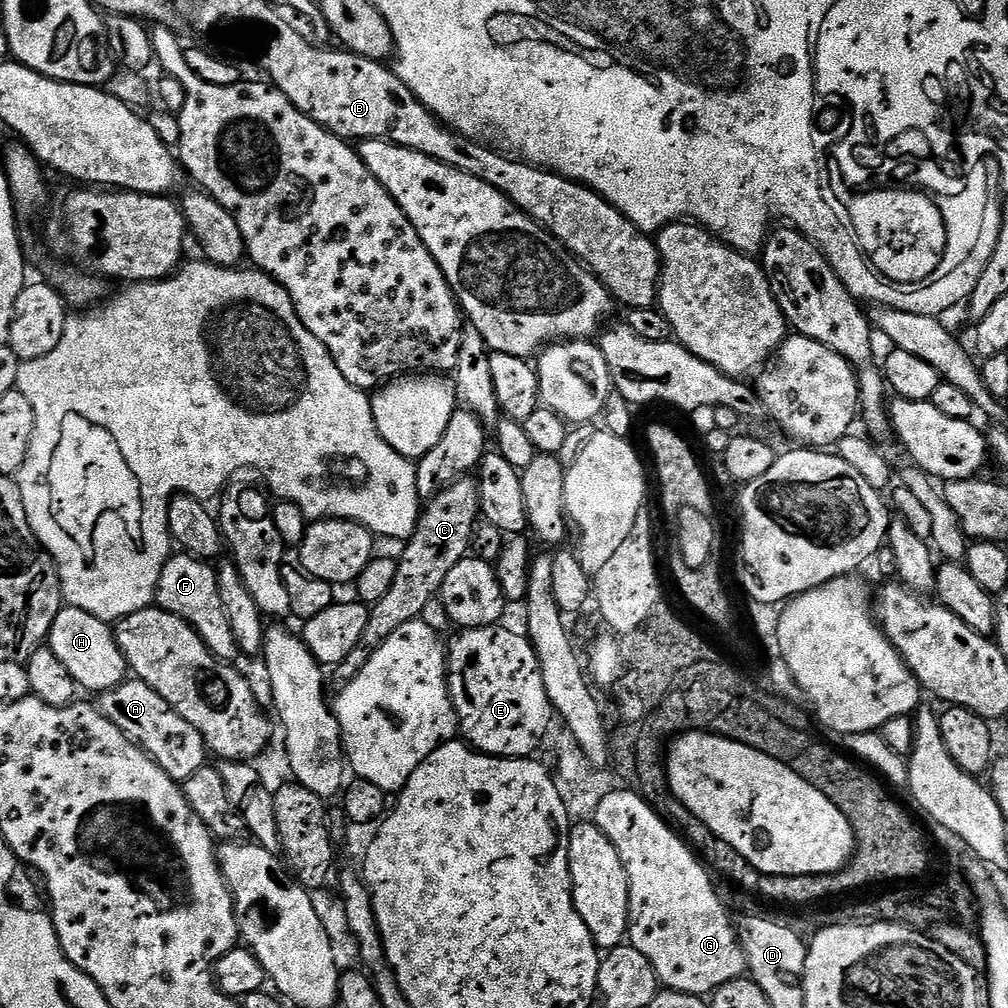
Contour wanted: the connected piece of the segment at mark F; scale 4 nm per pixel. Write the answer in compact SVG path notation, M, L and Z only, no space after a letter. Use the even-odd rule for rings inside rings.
M187 554L169 556L160 575L160 587L156 589L154 604L155 607L185 620L199 634L202 642L206 642L208 649L218 659L232 662L235 661L235 656L241 655L241 650L236 645L234 638L234 630L230 630L230 618L226 614L226 610L222 606L222 598L218 594L216 568L211 563Z

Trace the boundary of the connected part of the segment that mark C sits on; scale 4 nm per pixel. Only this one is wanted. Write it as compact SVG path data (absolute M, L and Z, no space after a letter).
M461 478L455 480L449 488L445 488L427 501L416 524L414 534L408 537L403 545L404 553L396 560L394 586L376 604L371 605L366 630L362 638L350 654L338 665L335 665L337 685L349 684L353 678L370 662L372 653L398 626L406 626L406 622L421 619L427 603L435 601L440 595L442 582L446 582L446 574L458 566L469 555L472 546L472 535L476 525L480 523L480 485L475 479Z

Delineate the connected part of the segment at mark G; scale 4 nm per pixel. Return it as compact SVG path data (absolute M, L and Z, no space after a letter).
M613 790L606 794L606 798L602 798L602 802L598 802L594 823L600 827L602 834L606 834L606 838L610 838L610 842L614 842L614 850L618 850L618 858L622 858L622 866L626 870L630 890L627 943L650 961L661 985L670 992L685 992L691 996L708 998L717 988L726 986L726 982L741 979L745 975L746 965L734 920L732 924L727 906L720 901L708 877L709 869L673 831L669 821L648 805L639 791Z

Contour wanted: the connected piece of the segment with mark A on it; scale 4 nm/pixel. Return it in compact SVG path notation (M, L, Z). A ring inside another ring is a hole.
M125 679L124 683L119 684L117 688L99 693L98 700L100 700L98 701L100 713L110 718L110 722L114 722L114 726L118 726L122 734L130 737L151 760L156 760L158 766L162 766L162 770L170 774L172 780L183 782L186 778L190 778L190 774L195 774L197 770L206 767L207 760L204 759L209 759L210 753L208 743L202 738L202 734L198 734L198 730L194 730L194 726L190 726L190 722L186 722L186 718L182 718L182 714L178 714L178 710L174 710L170 702L166 702L166 698L162 698L141 680Z

